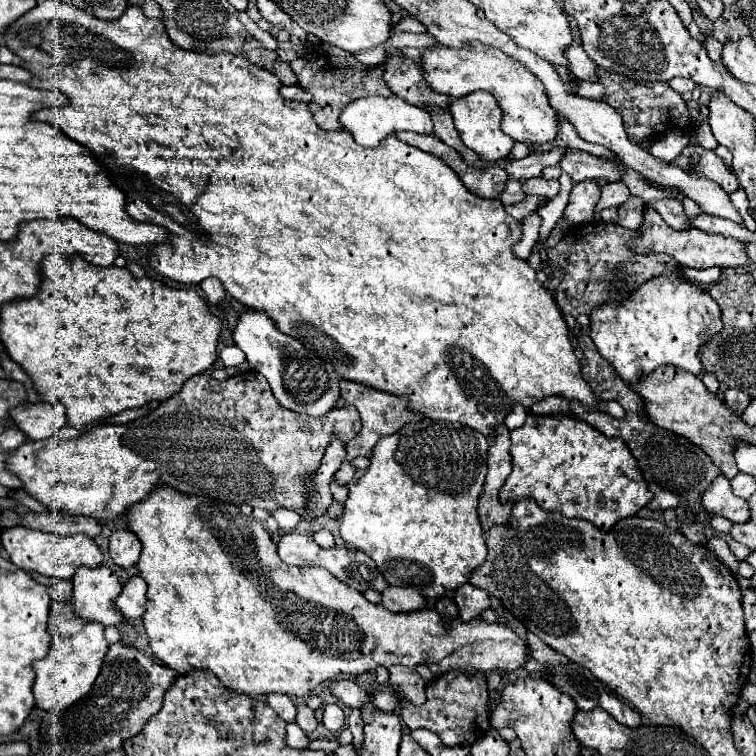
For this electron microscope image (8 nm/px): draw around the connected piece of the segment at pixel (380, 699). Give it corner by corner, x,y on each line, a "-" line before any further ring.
379,691
373,695
373,707
379,711
393,711
397,705
397,693
387,693
387,691

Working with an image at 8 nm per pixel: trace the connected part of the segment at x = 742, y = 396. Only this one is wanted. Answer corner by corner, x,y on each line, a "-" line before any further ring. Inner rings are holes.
727,389
725,391
725,403
729,405
729,409
737,411
737,413
743,413
745,411
745,405
749,405
751,397
747,393
741,393
741,389

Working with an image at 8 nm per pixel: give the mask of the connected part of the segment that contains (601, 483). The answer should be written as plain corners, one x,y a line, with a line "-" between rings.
527,415
525,425
511,431
509,453
513,459
513,471
501,487
501,503
517,503
523,497
531,497
545,511
557,511
565,517
581,517
599,529
609,531
619,519
637,515
637,511
653,497
637,469
637,461
633,461
633,455
625,449
623,441
609,439
589,423
575,421
567,415

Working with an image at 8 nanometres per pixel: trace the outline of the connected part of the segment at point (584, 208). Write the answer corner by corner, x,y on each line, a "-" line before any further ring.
585,179
573,185
569,195
569,205
565,209
565,217
573,223
585,223
593,219
593,209
599,201
601,185
595,179

